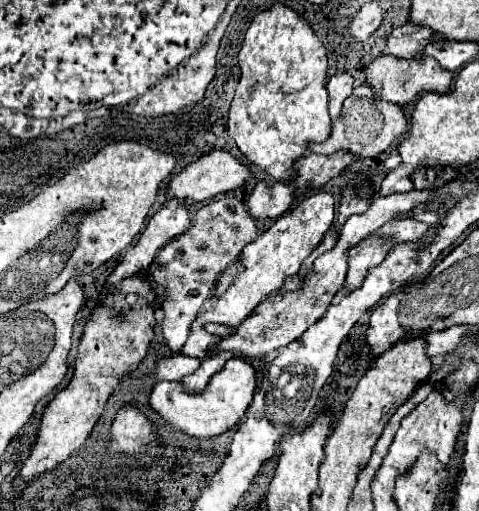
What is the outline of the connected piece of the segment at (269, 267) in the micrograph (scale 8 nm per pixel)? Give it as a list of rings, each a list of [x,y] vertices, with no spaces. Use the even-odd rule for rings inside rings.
[[[318,192],[314,196],[304,198],[302,202],[298,202],[292,210],[288,210],[286,214],[282,214],[264,234],[260,234],[254,242],[250,242],[244,250],[242,250],[242,262],[246,266],[246,270],[232,282],[232,286],[222,294],[222,296],[212,296],[204,302],[204,306],[198,312],[198,318],[192,324],[192,332],[188,336],[188,342],[184,344],[180,354],[186,356],[196,356],[202,360],[200,368],[192,374],[186,376],[182,382],[186,386],[186,392],[200,392],[206,388],[210,376],[218,370],[222,370],[222,366],[226,364],[226,360],[238,356],[238,352],[224,352],[216,348],[218,338],[208,334],[202,326],[206,322],[218,322],[218,324],[226,324],[236,328],[248,314],[252,314],[252,310],[258,306],[258,302],[262,302],[270,292],[278,290],[284,284],[286,276],[298,274],[300,264],[310,256],[310,252],[320,244],[324,232],[334,224],[334,196],[330,192]],[[210,348],[214,350],[214,356],[208,358]]]

